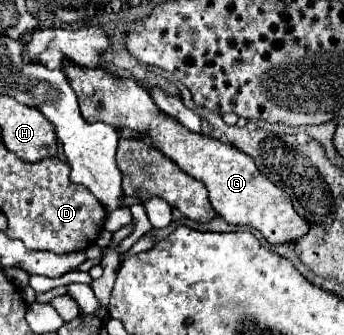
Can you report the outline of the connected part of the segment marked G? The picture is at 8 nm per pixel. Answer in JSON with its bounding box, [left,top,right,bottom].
[63,60,309,244]

